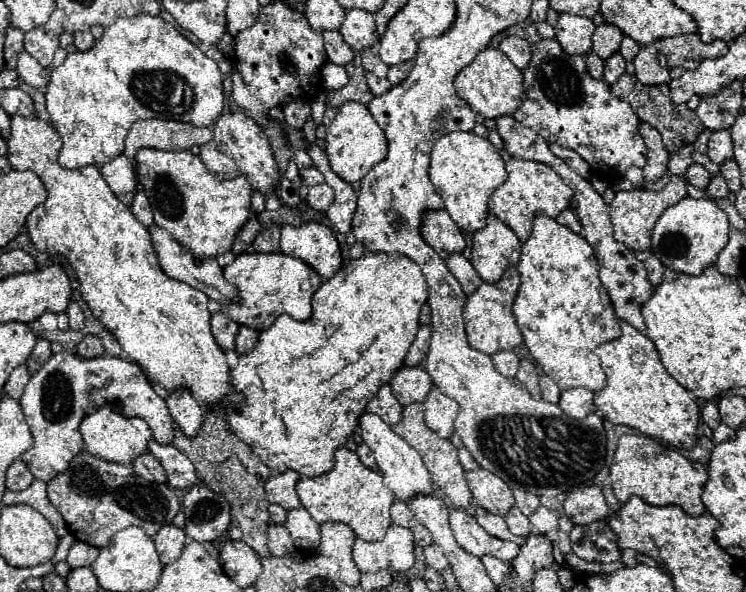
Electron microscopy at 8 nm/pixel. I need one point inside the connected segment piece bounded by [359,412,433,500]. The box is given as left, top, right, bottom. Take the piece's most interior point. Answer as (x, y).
(404, 473)

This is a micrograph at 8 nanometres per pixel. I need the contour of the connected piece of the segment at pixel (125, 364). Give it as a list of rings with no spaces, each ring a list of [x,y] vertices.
[[[73,352],[51,354],[49,360],[43,364],[43,368],[31,376],[19,400],[35,440],[33,448],[27,450],[21,458],[37,480],[51,482],[59,472],[65,472],[69,468],[71,460],[79,452],[85,450],[85,440],[79,434],[79,424],[91,412],[93,406],[91,390],[101,392],[103,400],[111,404],[115,412],[143,418],[149,424],[153,438],[159,444],[173,442],[175,426],[167,410],[167,404],[163,398],[155,394],[147,376],[135,362],[127,358],[113,358],[107,354],[95,358],[83,358]]]

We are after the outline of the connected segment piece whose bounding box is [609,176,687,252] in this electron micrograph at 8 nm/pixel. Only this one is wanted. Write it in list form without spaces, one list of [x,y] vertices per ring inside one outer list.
[[[671,176],[671,180],[657,192],[647,192],[641,188],[635,190],[625,190],[625,192],[617,192],[613,202],[611,202],[611,222],[613,222],[613,230],[615,230],[615,240],[625,244],[629,250],[645,250],[649,246],[649,238],[651,238],[651,230],[657,222],[657,218],[661,216],[661,212],[673,204],[677,204],[681,198],[685,198],[687,194],[687,180],[683,176]]]

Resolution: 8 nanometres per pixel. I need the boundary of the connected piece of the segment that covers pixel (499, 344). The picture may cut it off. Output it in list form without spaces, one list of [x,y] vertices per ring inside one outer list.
[[[509,266],[497,282],[483,282],[465,302],[463,320],[469,344],[485,354],[495,354],[499,350],[511,350],[523,342],[523,336],[515,324],[511,304],[519,290],[519,270]]]

